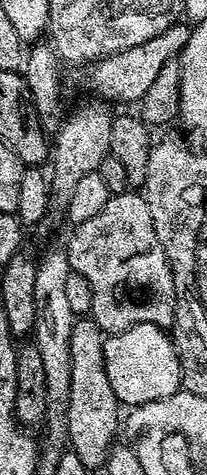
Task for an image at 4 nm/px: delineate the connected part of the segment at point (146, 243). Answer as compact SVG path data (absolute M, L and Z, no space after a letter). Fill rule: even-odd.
M140 192L110 195L99 215L72 226L71 232L65 245L69 268L91 283L91 320L103 334L121 333L139 323L169 327L179 294L175 291L163 243L155 235L151 211Z

